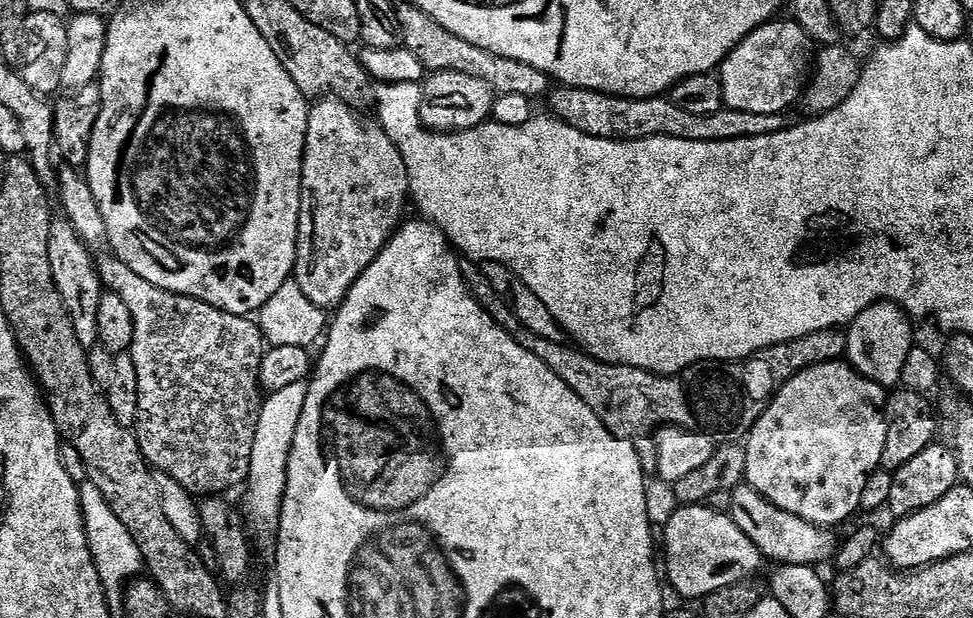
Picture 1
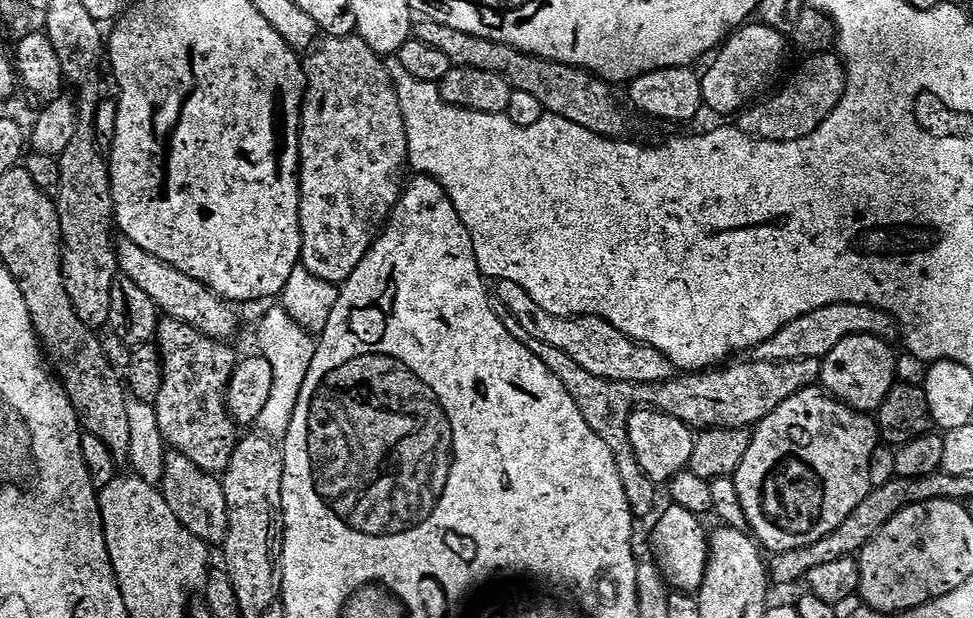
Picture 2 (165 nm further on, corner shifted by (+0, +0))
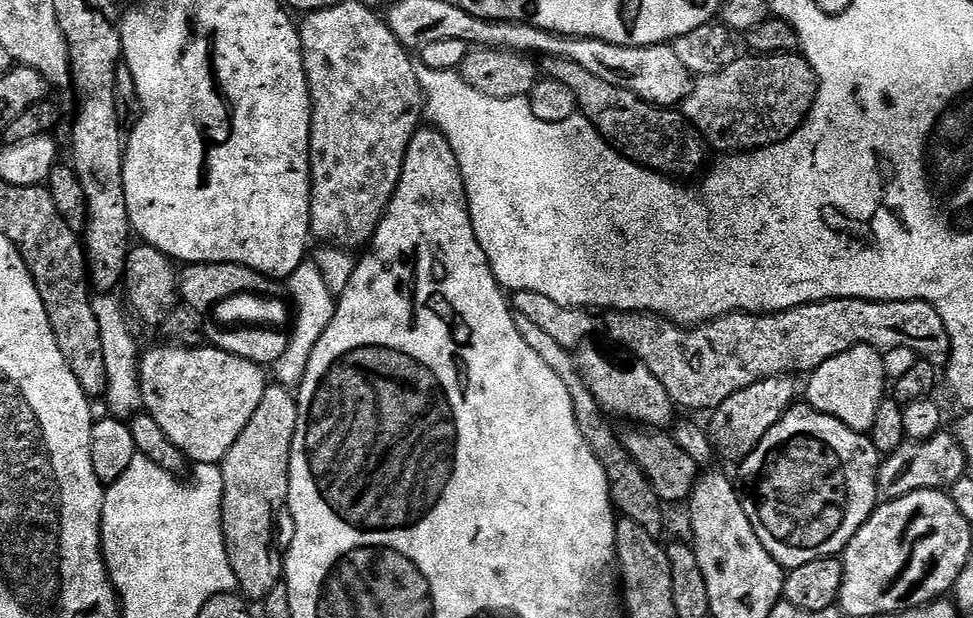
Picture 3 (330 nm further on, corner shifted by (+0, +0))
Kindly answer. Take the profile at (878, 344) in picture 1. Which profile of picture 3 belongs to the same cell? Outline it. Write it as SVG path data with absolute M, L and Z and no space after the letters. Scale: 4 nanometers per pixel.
M859 344L818 366L807 377L807 407L818 410L830 418L838 418L850 430L871 433L874 426L874 414L878 414L878 406L886 399L884 384L884 357L877 349Z

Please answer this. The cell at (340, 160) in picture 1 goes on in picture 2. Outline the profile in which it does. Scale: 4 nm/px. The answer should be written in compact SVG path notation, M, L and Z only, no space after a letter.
M353 34L351 36L330 36L321 39L307 53L303 66L306 87L304 90L304 106L300 110L300 158L302 161L300 165L300 237L302 238L300 264L318 278L339 286L348 281L350 274L354 274L354 270L358 270L362 258L368 256L368 251L372 249L372 245L376 243L384 225L388 223L388 217L392 215L392 207L400 200L402 191L400 179L403 178L404 168L406 172L406 165L408 164L406 126L402 118L396 86L386 70L384 60L377 52L370 50L370 46L366 46L366 42L362 42L360 36Z

